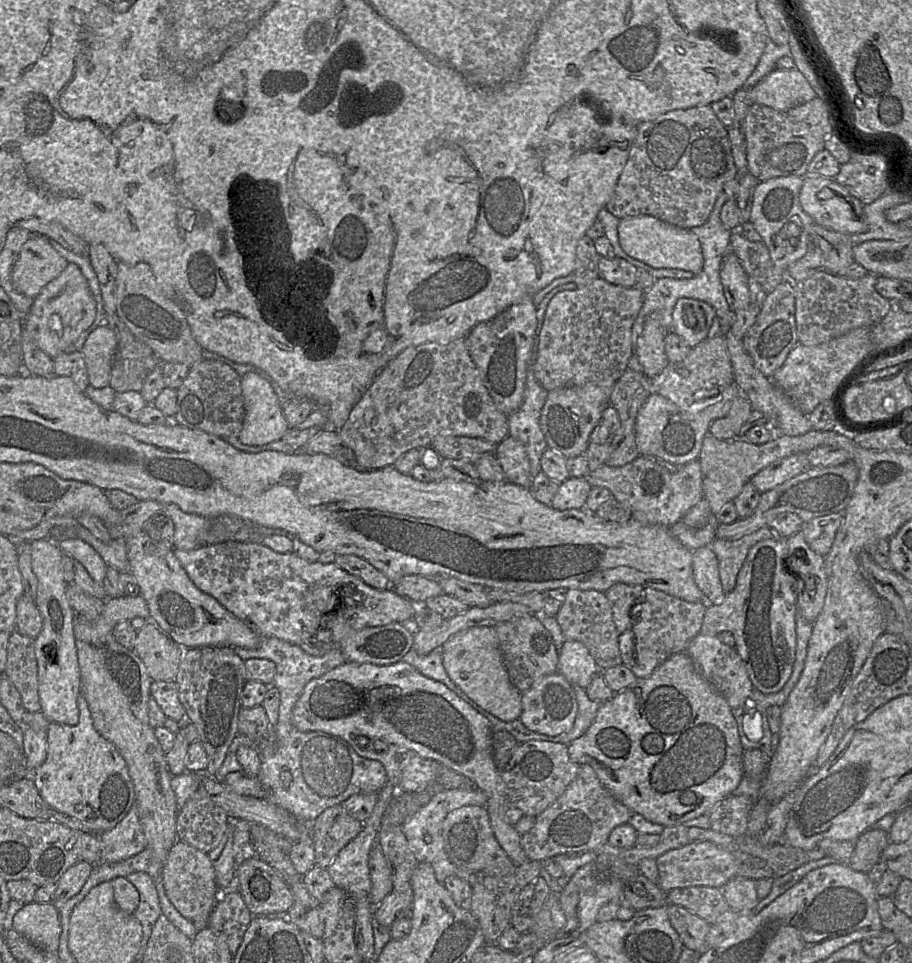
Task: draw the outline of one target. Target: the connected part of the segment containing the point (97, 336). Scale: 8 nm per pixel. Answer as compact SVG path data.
M99 326L87 337L81 353L88 373L89 385L104 388L109 385L112 361L118 347L114 331L108 326Z

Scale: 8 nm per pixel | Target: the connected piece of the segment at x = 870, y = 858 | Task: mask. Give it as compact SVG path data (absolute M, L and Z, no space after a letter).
M875 829L865 830L854 841L854 851L848 865L855 871L869 872L889 843L888 833Z

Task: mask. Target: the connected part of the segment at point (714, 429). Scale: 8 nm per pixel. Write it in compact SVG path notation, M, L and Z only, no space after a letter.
M741 394L734 399L728 413L713 421L708 432L720 440L733 440L742 435L742 427L752 412L750 402Z

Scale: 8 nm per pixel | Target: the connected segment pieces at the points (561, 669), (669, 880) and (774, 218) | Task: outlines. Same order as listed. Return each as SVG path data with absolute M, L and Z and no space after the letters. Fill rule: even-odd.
M575 640L564 641L559 650L558 672L570 684L585 689L599 671L601 670L583 643Z
M696 842L670 850L656 859L659 871L658 885L666 894L677 888L694 886L722 889L737 876L740 864L726 850L710 842Z
M774 177L759 181L755 188L749 222L767 246L774 267L787 271L788 267L802 258L810 246L810 227L813 219L804 212L799 201L804 177Z

